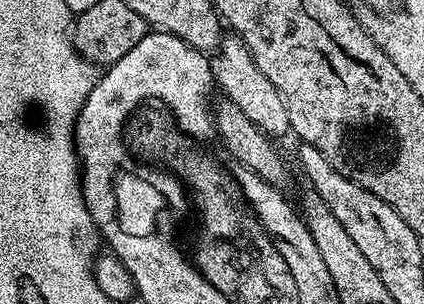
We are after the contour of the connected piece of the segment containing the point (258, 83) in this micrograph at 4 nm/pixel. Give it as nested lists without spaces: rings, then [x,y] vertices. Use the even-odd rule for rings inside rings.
[[[223,37],[222,45],[213,55],[212,69],[217,89],[219,91],[222,89],[221,93],[224,97],[232,100],[232,104],[236,104],[236,108],[240,108],[240,112],[244,112],[244,116],[252,120],[252,124],[256,124],[274,140],[279,140],[278,138],[291,133],[288,108],[284,108],[284,100],[280,92],[276,92],[272,80],[268,80],[268,76],[260,72],[260,68],[256,66],[256,60],[252,60],[241,38]]]

